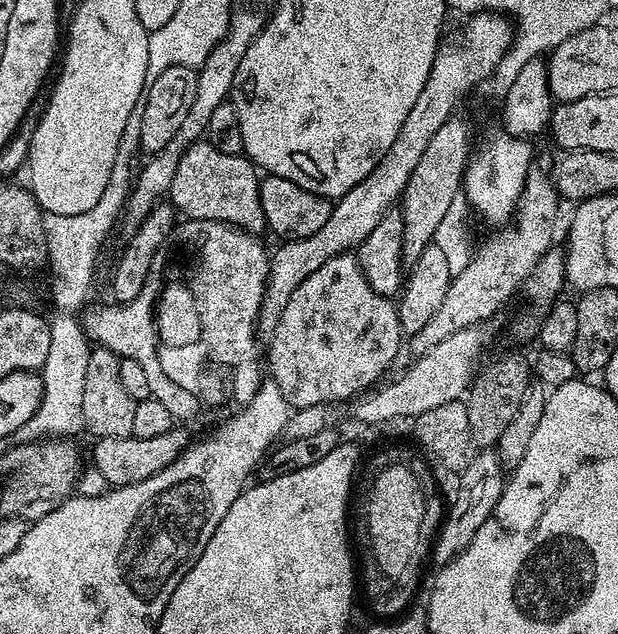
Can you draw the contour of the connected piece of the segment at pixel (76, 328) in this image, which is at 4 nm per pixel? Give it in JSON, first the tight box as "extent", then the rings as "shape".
{"extent":[21,318,93,440],"shape":[[[59,318],[56,322],[50,323],[49,332],[49,356],[47,364],[41,371],[43,380],[43,399],[37,408],[37,412],[32,416],[21,431],[22,437],[27,440],[43,440],[48,436],[75,436],[78,430],[84,429],[83,413],[81,403],[85,393],[85,368],[89,368],[89,356],[93,346],[86,334],[83,332],[82,325],[71,318]]]}

